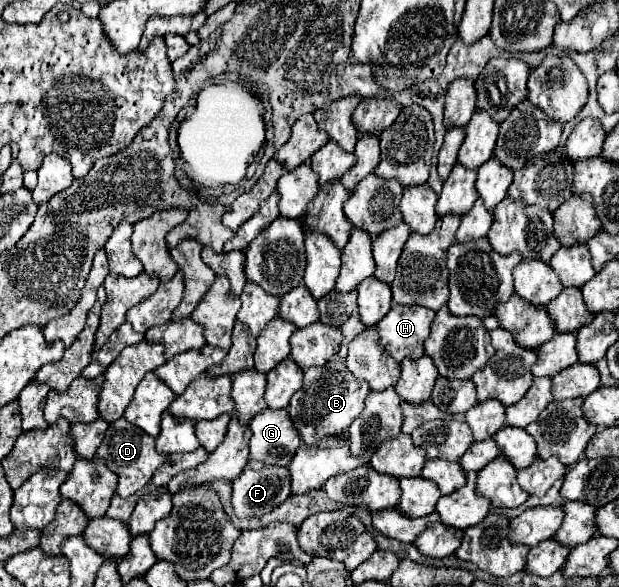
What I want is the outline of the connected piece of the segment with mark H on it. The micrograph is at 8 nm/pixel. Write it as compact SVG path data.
M397 306L387 312L385 318L377 322L377 332L381 338L381 346L401 364L405 358L421 358L425 356L423 342L431 334L431 324L435 320L433 310L423 306Z

